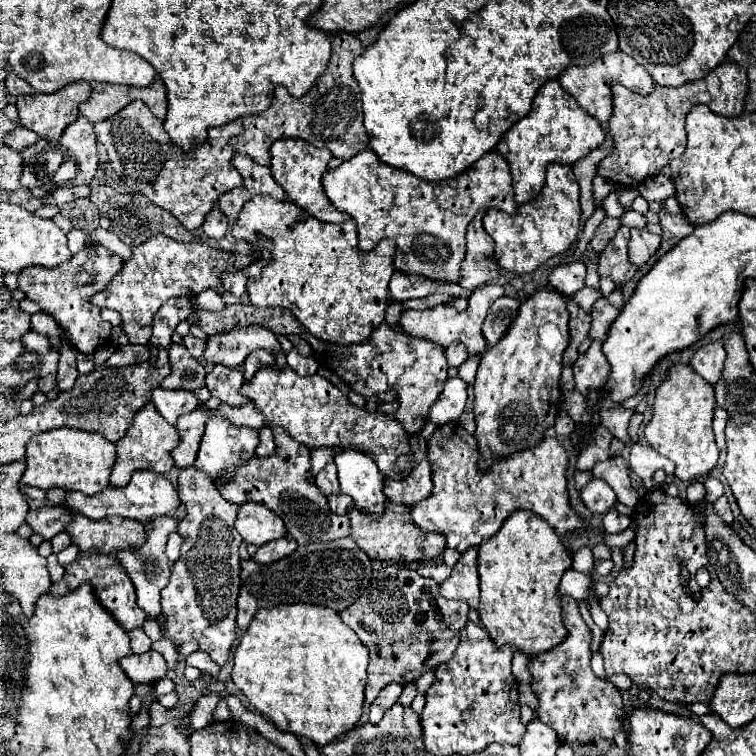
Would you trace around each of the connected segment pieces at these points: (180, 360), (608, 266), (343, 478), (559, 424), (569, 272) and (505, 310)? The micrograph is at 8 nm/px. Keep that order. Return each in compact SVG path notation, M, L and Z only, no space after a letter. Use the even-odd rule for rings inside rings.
M171 344L169 362L171 374L165 382L161 382L161 388L195 392L205 386L205 366L199 360L195 360L183 344Z
M621 226L615 238L607 244L607 248L599 256L599 276L611 278L619 288L625 286L637 272L637 266L629 262L627 242L629 242L629 228Z
M343 450L335 456L341 492L351 496L359 510L381 514L385 504L383 474L375 460L357 450Z
M561 412L557 414L557 420L555 420L555 430L559 436L569 436L575 428L575 422L571 422L569 416L561 416Z
M581 260L565 262L565 264L559 264L551 272L549 284L553 288L557 288L561 294L571 296L573 292L577 292L585 286L585 272L587 272L587 266Z
M501 296L501 300L495 300L487 312L487 318L483 322L483 336L489 346L497 344L503 334L507 332L509 324L517 316L519 302L511 296Z

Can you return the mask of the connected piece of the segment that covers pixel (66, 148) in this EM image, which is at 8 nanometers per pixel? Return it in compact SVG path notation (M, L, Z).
M79 116L73 124L69 124L61 138L57 142L51 140L39 140L33 146L27 146L25 150L21 150L21 158L23 158L23 174L19 178L21 186L25 188L45 188L49 192L57 190L57 188L73 188L73 186L81 186L81 184L89 184L95 176L95 168L97 168L97 150L95 150L95 132L93 132L93 124L89 120L85 120L83 116Z

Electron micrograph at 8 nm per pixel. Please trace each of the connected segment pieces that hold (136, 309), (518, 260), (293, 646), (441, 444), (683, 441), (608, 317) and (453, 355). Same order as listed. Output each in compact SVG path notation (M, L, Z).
M163 234L147 238L145 242L131 248L131 252L133 254L129 260L125 260L123 270L109 282L109 286L103 292L91 296L91 300L97 306L111 308L121 314L123 330L133 344L149 342L151 320L167 298L179 296L179 294L195 296L207 288L213 288L221 294L223 288L219 284L219 274L243 270L256 258L252 253L232 254L215 250L215 248L211 248L207 244L199 244L199 242L191 242L191 244L177 242Z
M553 162L547 168L547 180L541 194L519 206L517 214L505 214L501 210L489 210L483 218L487 234L495 242L497 262L515 274L529 274L537 270L545 260L571 248L577 240L581 226L579 208L579 184L569 164Z
M281 604L275 608L257 610L235 650L231 676L247 700L279 730L305 736L315 744L325 746L341 732L351 730L361 718L367 664L367 646L347 624L341 622L337 612L319 604Z
M459 422L437 426L435 432L427 440L427 460L431 464L431 480L433 490L431 496L411 506L413 522L423 532L439 532L447 538L447 546L464 553L471 546L479 546L481 540L487 540L487 536L493 536L497 528L501 528L505 516L509 516L513 510L525 508L535 514L539 514L543 520L547 520L559 534L573 532L585 528L583 520L571 510L569 496L567 496L567 482L565 482L565 468L567 468L567 454L563 446L555 438L543 438L535 448L515 452L511 456L503 456L493 460L493 466L485 472L479 468L481 462L481 450L477 444L477 438L469 434Z
M675 364L669 368L665 380L655 390L655 402L651 420L645 426L645 438L651 448L661 456L675 462L675 476L683 482L703 480L719 460L719 448L713 436L713 410L715 410L715 388L689 364Z
M597 300L593 304L593 312L591 312L591 332L589 336L595 340L603 340L609 336L609 328L615 322L615 318L619 316L619 310L609 304L609 300Z
M455 342L455 344L447 346L445 354L447 354L447 362L449 362L449 366L461 366L461 364L467 360L467 356L469 356L467 348L465 348L461 342Z

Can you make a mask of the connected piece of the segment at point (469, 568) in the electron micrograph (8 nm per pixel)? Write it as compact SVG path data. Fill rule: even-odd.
M469 548L453 566L451 576L439 584L445 598L465 600L471 608L479 606L479 576L477 576L477 548Z

